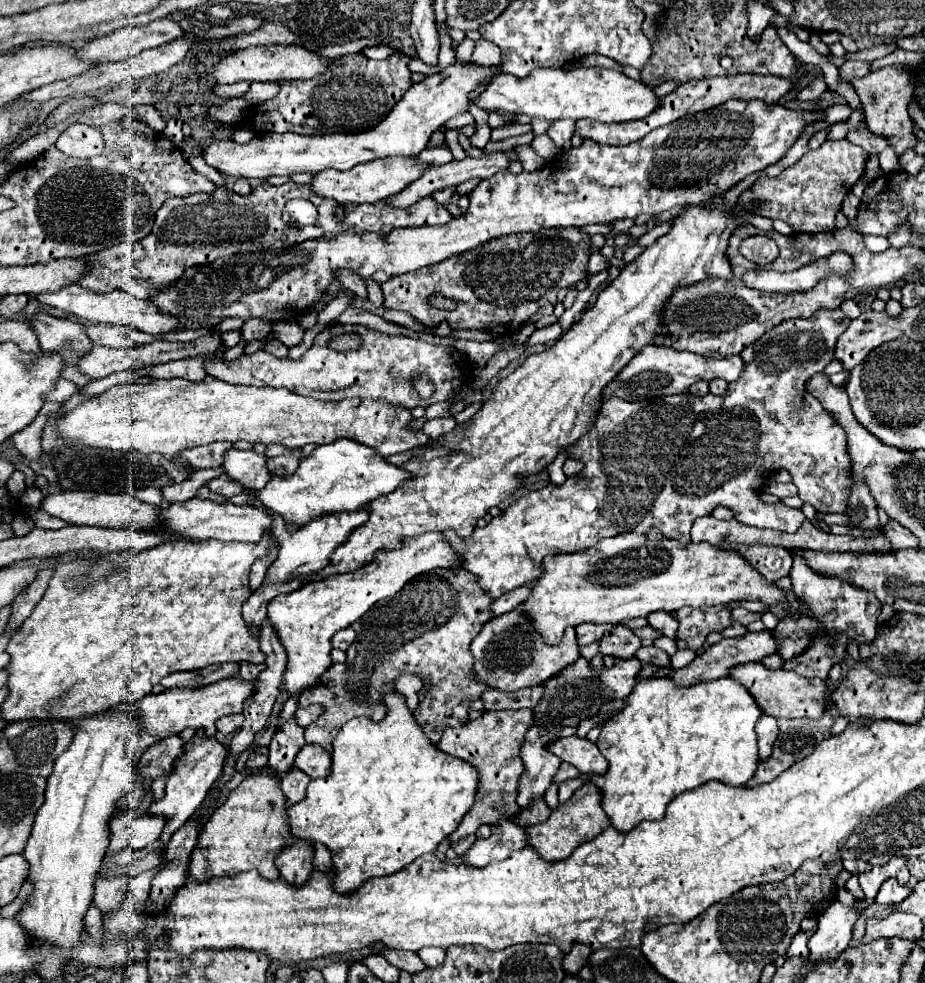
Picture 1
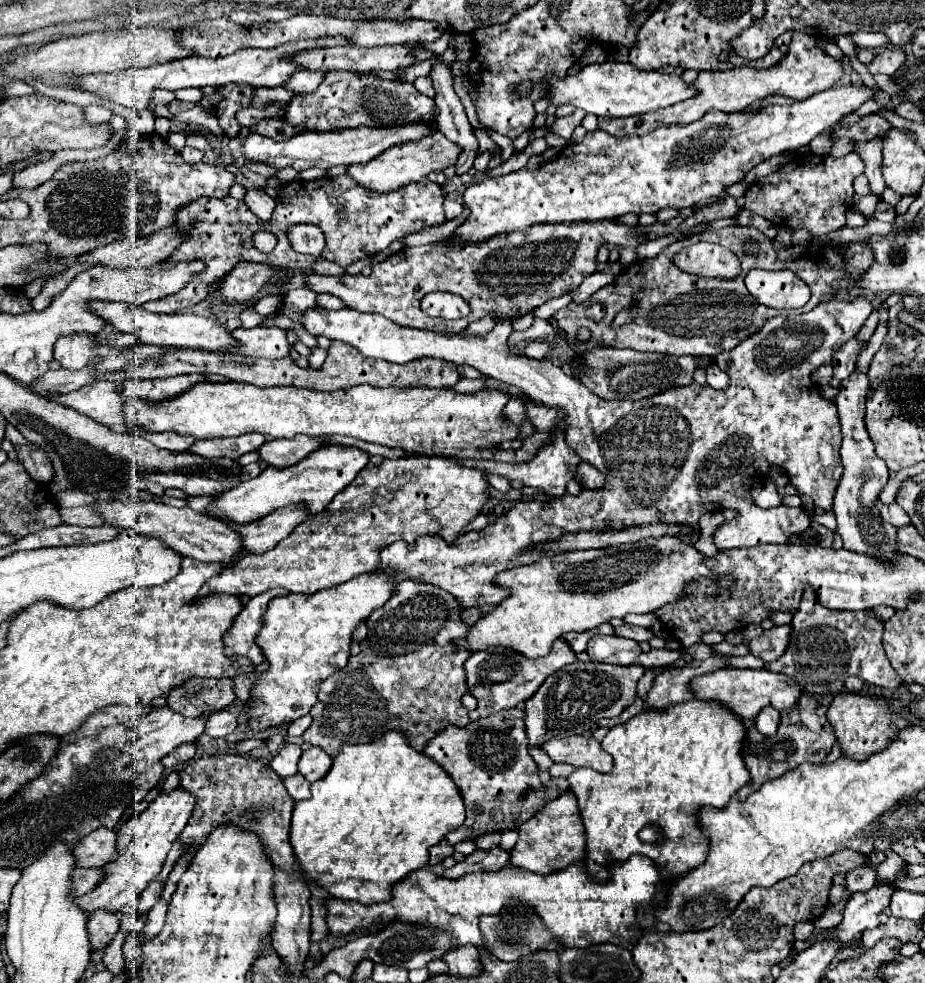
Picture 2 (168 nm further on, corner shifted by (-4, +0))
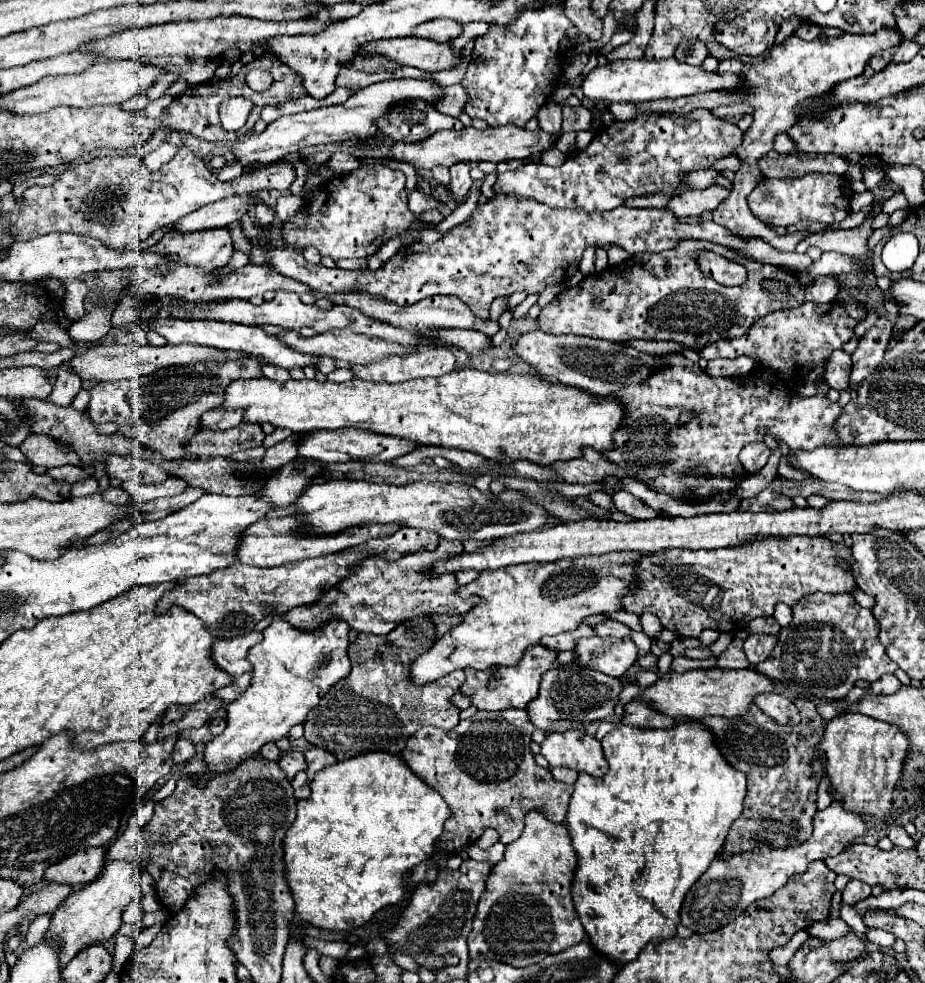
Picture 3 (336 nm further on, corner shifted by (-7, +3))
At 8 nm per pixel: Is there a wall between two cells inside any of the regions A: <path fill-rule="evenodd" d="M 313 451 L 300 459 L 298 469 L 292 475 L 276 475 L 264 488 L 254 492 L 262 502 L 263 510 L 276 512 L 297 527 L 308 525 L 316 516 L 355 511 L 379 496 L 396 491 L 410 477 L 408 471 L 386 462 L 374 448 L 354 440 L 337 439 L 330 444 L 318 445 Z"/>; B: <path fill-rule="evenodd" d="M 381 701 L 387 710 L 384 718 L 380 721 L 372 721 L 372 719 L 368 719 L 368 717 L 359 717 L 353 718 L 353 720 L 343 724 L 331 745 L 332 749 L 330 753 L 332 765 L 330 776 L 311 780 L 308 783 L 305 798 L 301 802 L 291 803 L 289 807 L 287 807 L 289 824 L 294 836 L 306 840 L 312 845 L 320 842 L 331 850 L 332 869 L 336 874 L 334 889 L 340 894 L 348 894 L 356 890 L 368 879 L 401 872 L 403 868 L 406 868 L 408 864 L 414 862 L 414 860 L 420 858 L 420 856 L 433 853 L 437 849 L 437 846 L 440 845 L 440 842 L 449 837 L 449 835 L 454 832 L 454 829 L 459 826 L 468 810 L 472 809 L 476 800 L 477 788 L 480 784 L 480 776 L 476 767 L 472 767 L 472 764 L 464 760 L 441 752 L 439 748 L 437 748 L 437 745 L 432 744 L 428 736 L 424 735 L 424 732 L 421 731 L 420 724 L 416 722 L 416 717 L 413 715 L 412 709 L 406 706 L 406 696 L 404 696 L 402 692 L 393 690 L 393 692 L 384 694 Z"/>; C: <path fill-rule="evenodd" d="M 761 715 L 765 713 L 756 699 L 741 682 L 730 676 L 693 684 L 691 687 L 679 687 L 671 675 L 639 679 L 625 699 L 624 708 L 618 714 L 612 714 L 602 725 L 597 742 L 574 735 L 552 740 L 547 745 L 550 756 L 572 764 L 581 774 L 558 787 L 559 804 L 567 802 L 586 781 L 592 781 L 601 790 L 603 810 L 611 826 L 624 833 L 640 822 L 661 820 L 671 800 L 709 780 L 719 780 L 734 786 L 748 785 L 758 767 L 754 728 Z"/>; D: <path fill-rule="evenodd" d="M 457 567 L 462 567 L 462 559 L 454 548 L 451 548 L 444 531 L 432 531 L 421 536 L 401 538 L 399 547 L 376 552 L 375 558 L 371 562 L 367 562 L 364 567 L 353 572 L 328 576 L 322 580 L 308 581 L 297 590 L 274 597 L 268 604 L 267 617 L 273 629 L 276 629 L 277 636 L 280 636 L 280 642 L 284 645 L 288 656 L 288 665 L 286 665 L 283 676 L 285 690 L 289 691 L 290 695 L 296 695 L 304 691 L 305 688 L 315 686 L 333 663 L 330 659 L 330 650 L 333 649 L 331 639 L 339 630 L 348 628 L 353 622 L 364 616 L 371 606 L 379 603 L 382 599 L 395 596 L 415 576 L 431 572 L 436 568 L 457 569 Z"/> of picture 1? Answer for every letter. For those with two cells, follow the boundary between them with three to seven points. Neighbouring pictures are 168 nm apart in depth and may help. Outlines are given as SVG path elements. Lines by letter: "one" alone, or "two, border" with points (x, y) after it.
A: one
B: one
C: two, border (595, 742), (595, 745), (608, 762), (607, 769), (602, 774), (581, 775)
D: one

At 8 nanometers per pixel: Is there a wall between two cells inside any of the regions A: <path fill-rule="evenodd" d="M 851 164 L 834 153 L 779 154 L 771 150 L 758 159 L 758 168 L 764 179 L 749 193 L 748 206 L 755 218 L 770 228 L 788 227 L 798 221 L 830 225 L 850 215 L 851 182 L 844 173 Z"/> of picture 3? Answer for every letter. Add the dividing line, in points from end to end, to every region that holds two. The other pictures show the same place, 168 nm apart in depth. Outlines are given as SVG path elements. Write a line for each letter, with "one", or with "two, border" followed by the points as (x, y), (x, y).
A: two, border (843, 176), (834, 172), (810, 171), (792, 177), (764, 178)

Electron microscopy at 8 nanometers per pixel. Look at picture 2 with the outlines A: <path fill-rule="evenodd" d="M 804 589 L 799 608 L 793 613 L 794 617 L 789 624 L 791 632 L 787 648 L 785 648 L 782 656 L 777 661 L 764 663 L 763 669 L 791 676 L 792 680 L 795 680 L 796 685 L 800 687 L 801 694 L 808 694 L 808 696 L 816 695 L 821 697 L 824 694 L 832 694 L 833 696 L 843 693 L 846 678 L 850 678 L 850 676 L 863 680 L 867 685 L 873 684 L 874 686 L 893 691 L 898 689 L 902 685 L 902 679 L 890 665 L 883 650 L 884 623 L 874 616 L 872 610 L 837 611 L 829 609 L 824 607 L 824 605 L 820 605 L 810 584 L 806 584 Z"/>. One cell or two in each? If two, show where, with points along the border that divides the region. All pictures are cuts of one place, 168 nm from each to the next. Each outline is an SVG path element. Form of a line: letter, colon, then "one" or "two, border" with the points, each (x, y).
A: one

